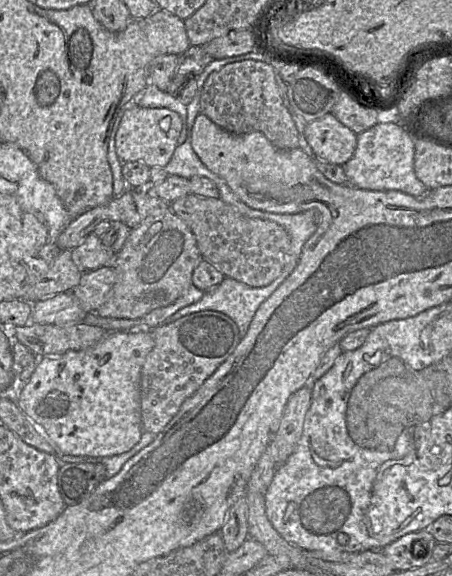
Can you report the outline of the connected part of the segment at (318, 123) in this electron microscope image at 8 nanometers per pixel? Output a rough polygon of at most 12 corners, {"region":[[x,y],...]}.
{"region":[[331,112],[307,123],[314,156],[344,165],[357,134]]}

